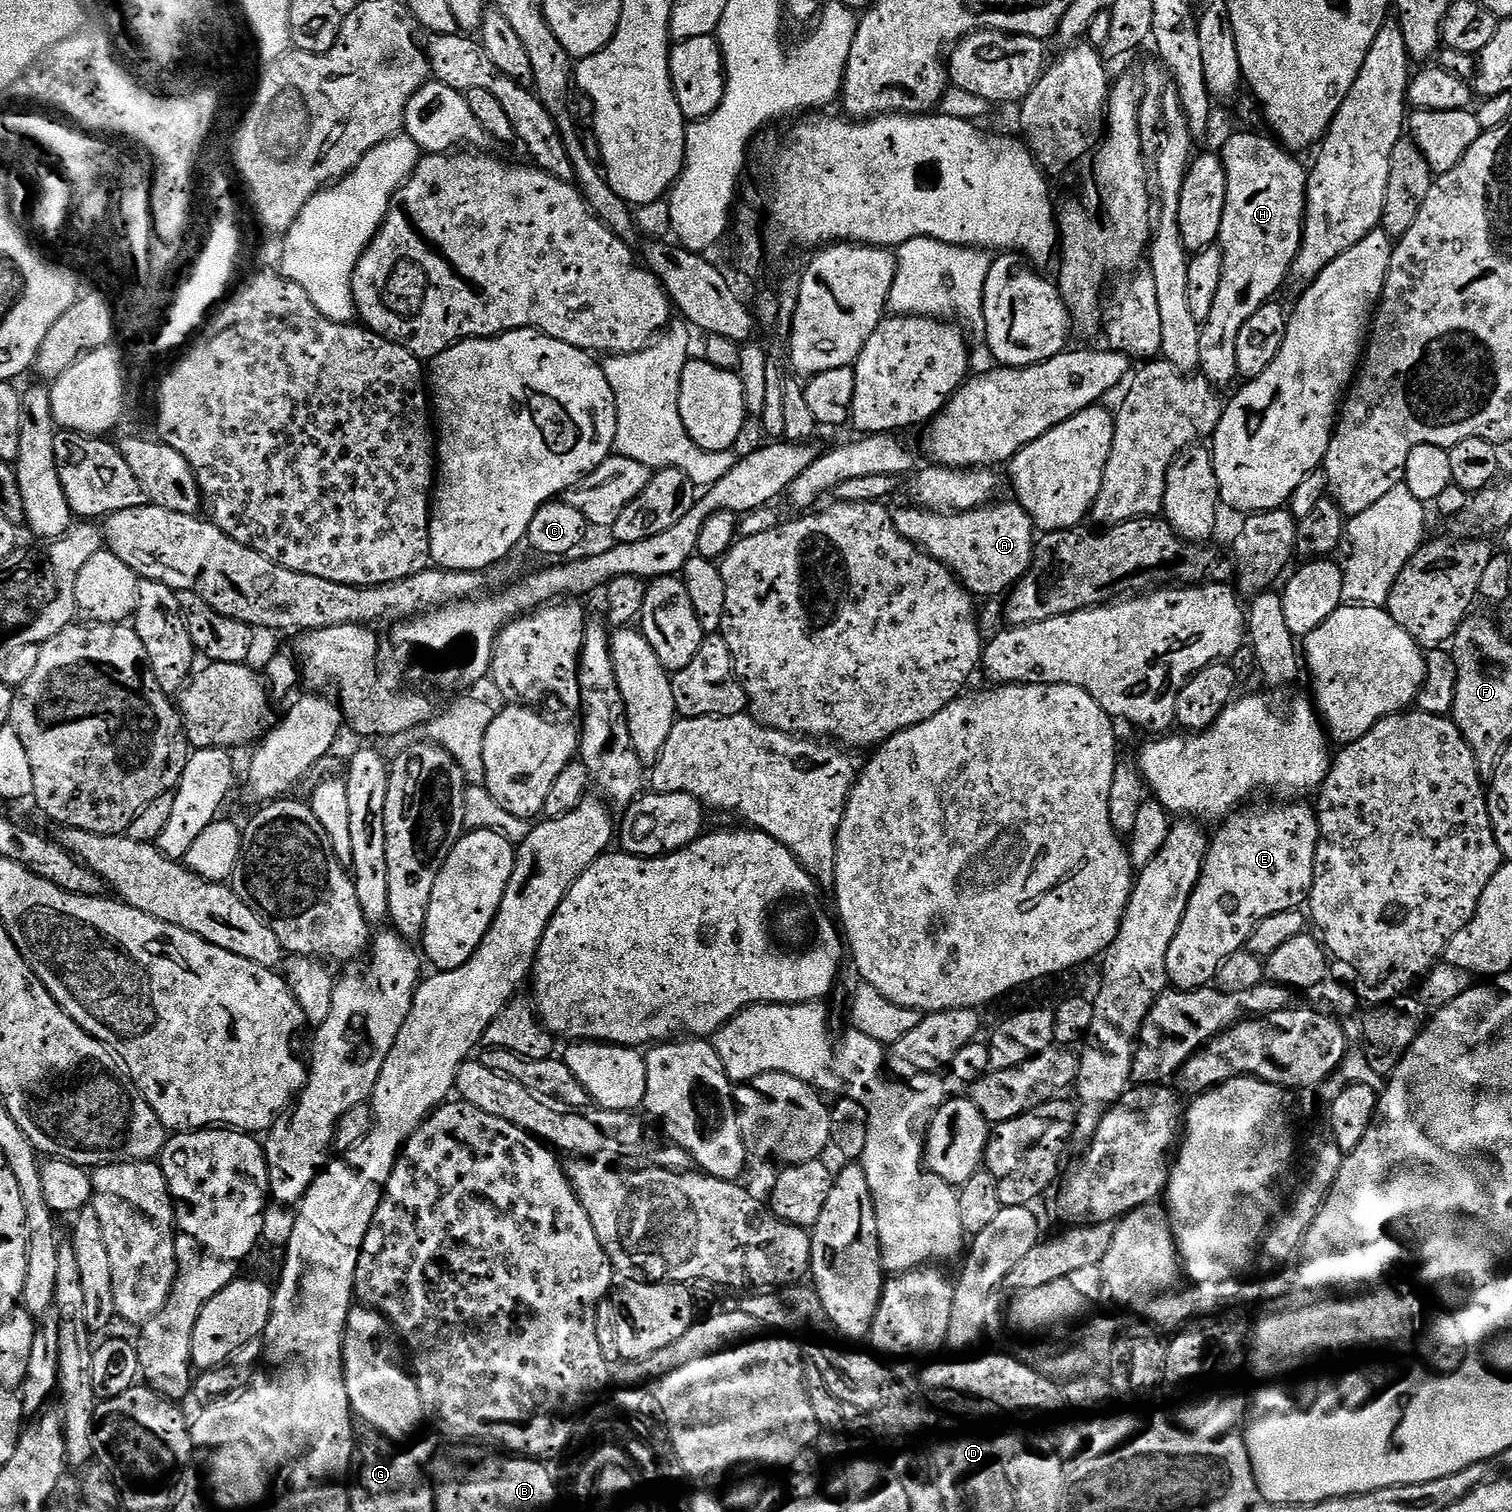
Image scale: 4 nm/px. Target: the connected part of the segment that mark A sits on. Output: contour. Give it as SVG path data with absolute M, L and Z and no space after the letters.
M989 502L967 510L933 510L911 506L893 511L891 517L902 538L945 564L973 597L996 598L999 592L1004 594L1015 588L1031 568L1032 550L1038 539L1030 514L1026 514L1021 504L996 503Z

